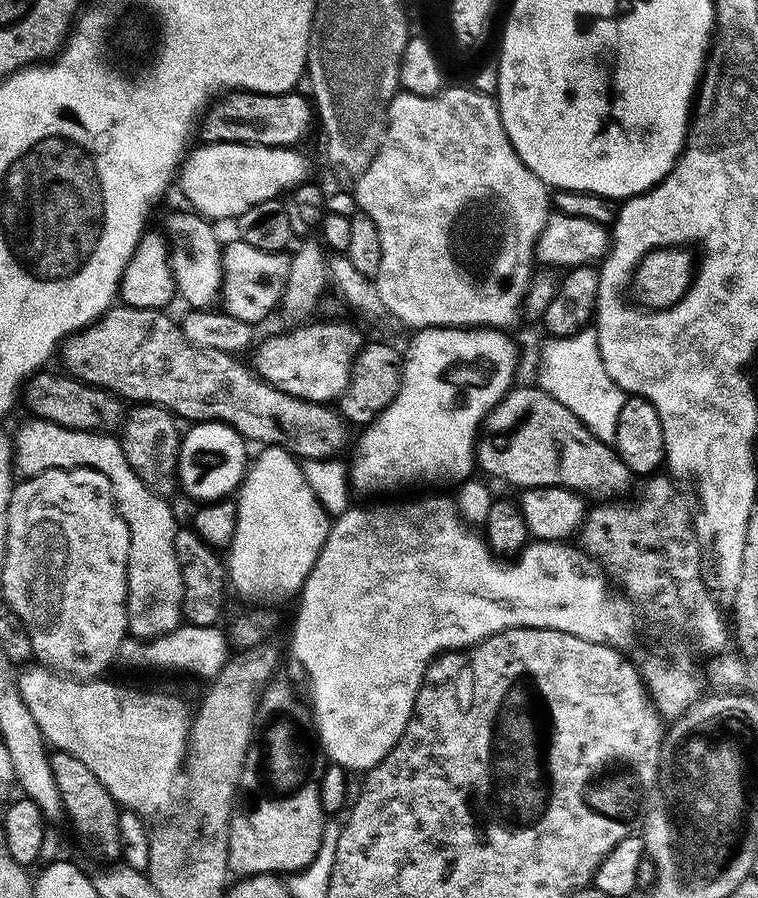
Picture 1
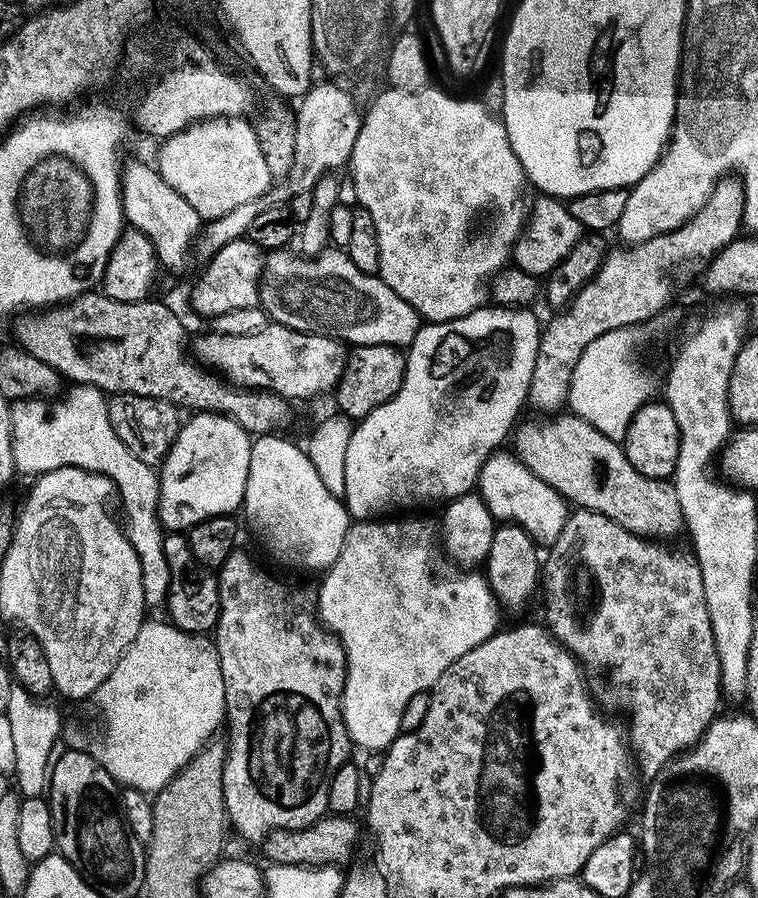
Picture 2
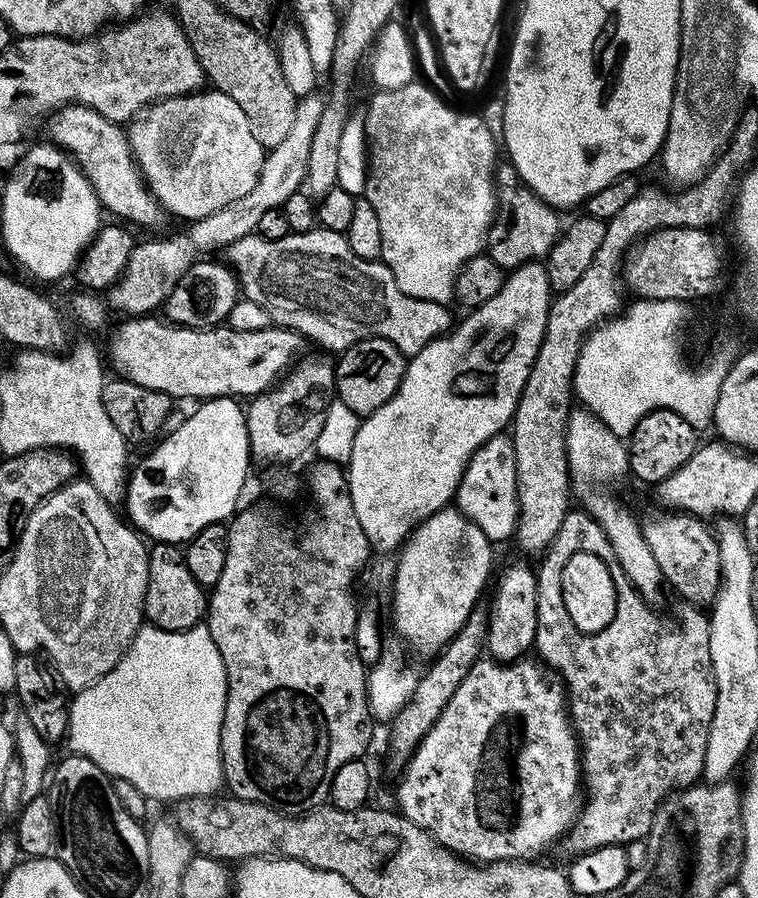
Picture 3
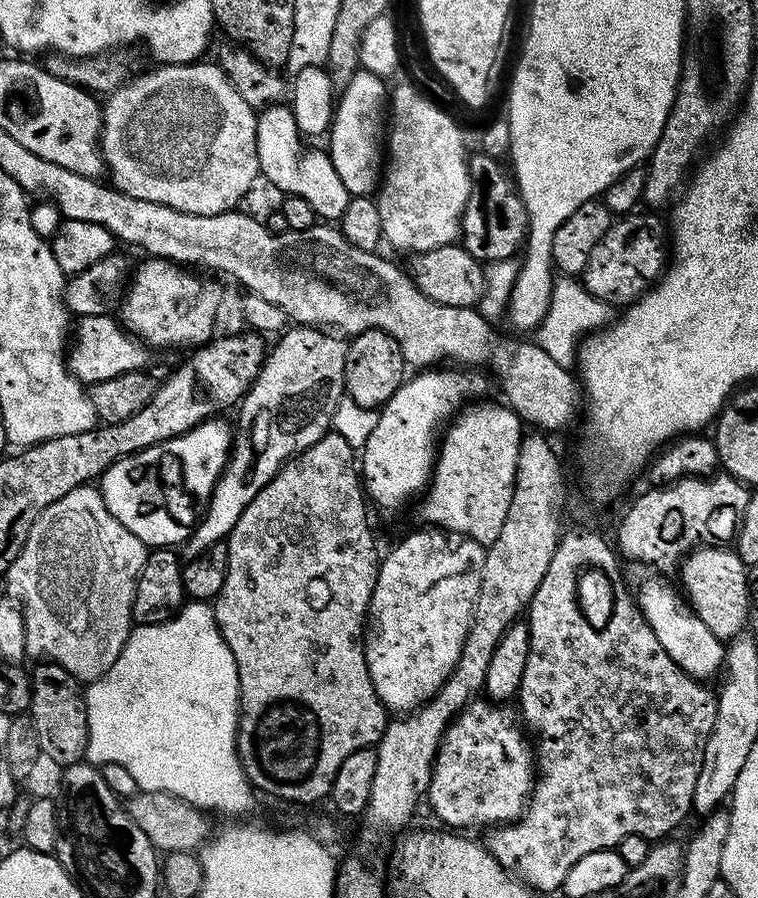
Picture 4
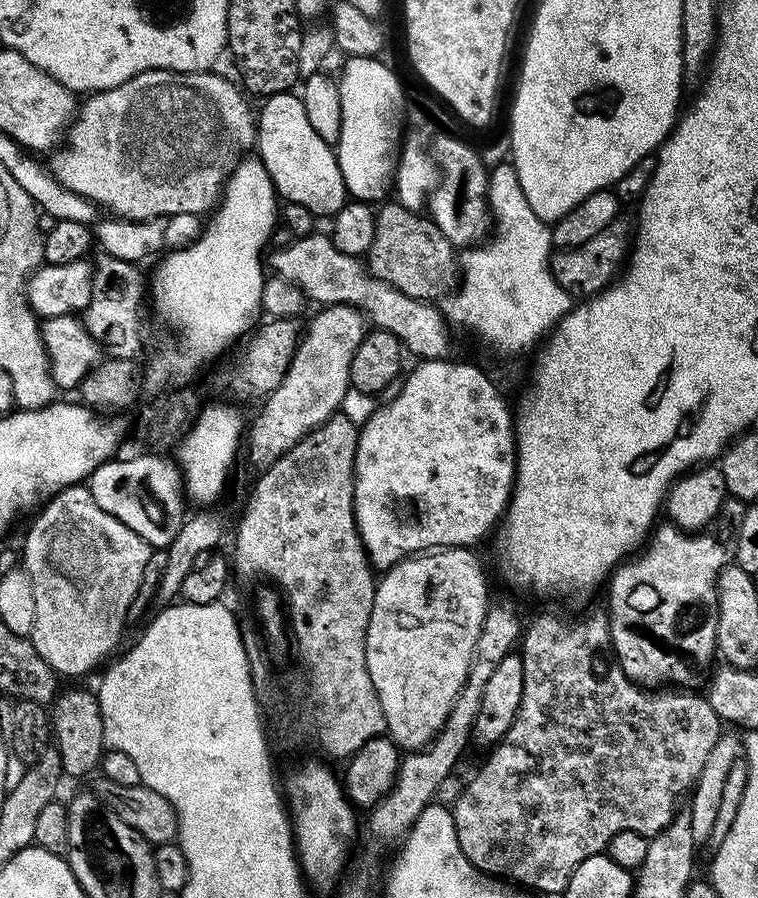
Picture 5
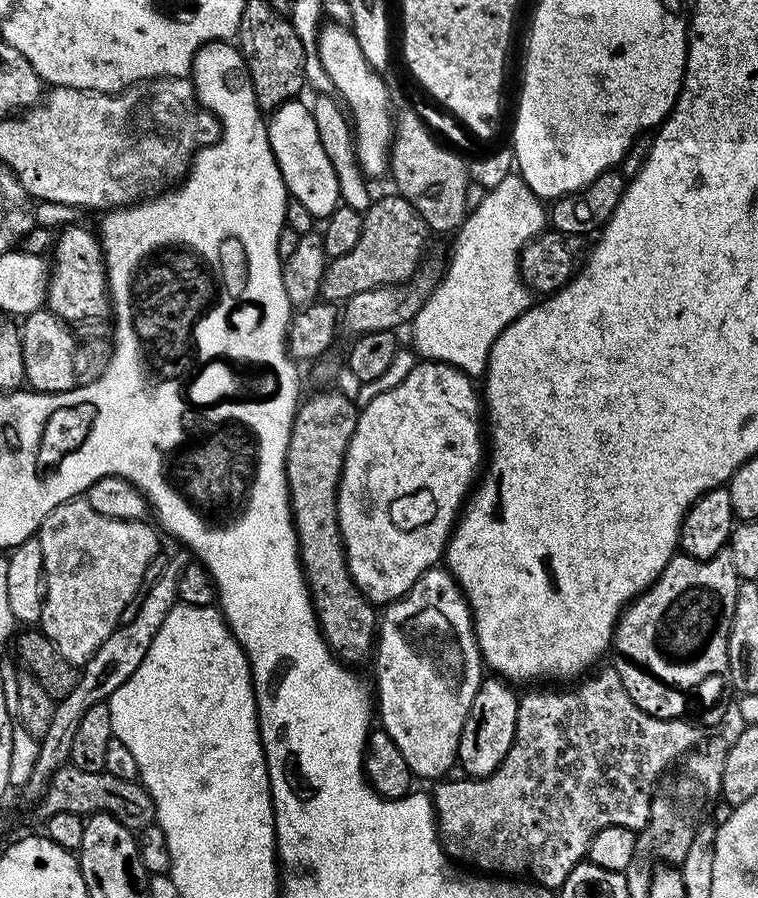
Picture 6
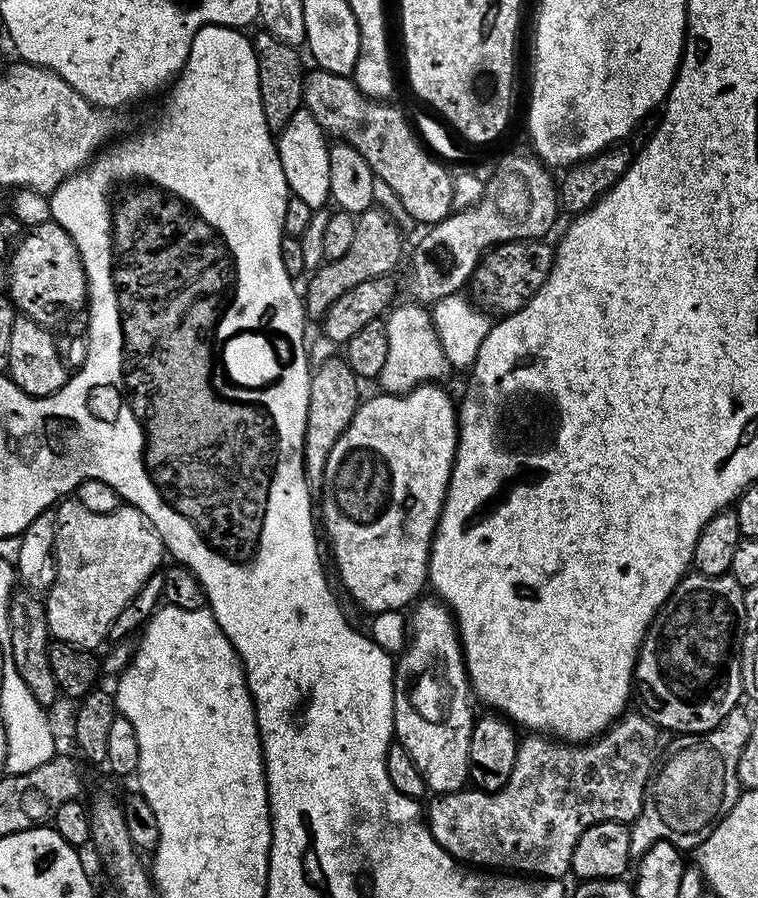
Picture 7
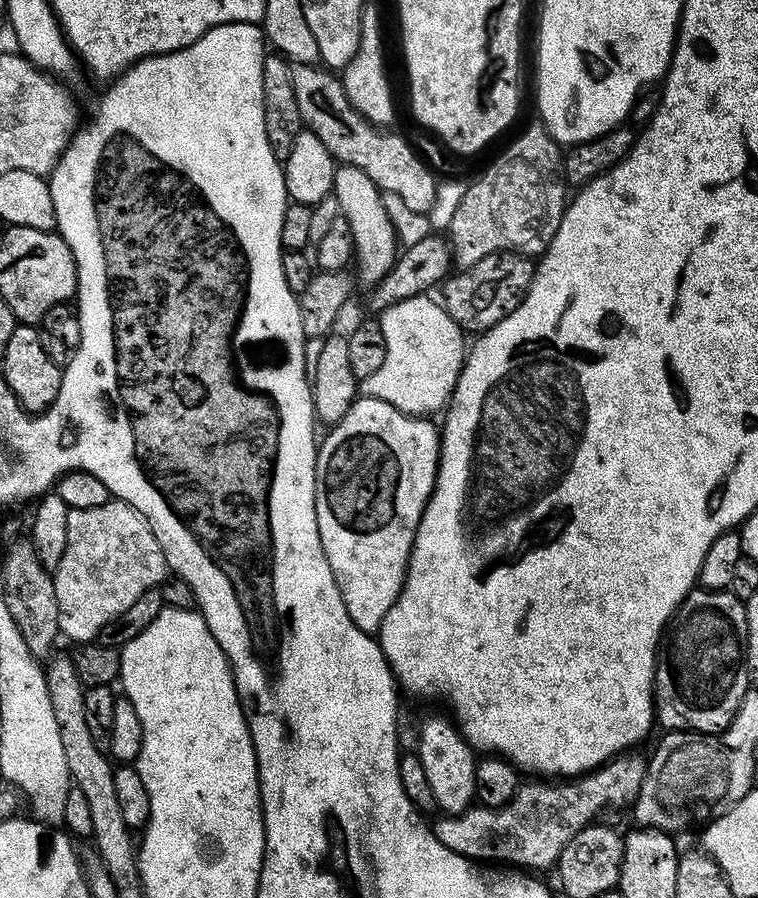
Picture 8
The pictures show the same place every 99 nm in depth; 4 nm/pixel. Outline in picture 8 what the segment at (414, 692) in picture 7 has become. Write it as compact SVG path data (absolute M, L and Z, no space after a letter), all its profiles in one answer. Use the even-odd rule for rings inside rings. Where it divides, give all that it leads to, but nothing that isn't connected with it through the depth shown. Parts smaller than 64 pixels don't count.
M428 716L421 722L420 741L414 745L414 751L420 757L422 770L426 770L426 779L430 781L430 791L434 794L437 809L450 816L459 816L473 807L476 800L474 774L478 756L464 741L459 727L445 716Z

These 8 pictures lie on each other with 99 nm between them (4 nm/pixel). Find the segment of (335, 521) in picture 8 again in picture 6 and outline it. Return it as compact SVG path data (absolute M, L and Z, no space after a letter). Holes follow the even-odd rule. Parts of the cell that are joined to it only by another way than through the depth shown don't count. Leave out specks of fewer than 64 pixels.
M419 363L404 372L402 382L394 390L378 394L374 402L359 409L336 495L348 569L360 593L374 606L400 600L422 574L441 563L448 539L486 460L480 417L482 400L477 385L472 385L473 377L453 365Z

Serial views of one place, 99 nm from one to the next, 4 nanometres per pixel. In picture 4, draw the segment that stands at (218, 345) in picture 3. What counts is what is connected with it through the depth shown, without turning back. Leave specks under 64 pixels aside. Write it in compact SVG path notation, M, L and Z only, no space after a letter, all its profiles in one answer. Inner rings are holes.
M115 315L82 316L75 321L74 339L67 353L68 370L85 386L106 382L106 378L118 378L118 374L147 369L150 349L122 327Z

